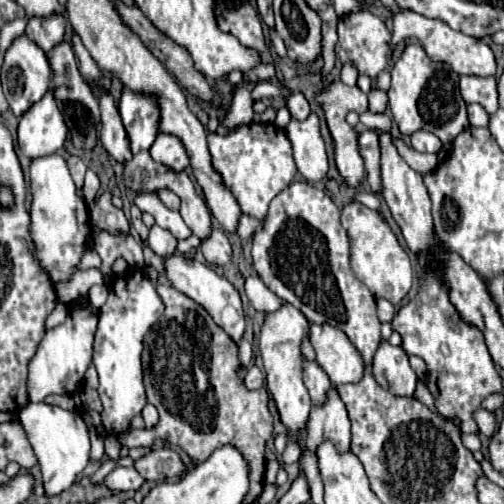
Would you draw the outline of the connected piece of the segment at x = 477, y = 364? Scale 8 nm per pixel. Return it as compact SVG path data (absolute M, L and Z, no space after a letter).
M423 269L417 297L401 307L391 321L391 327L401 335L403 351L407 355L419 355L427 363L427 387L435 397L437 411L443 417L459 417L463 433L477 433L477 425L471 415L487 395L501 391L501 377L495 371L495 363L485 347L481 331L461 321L455 307L449 303L447 289L433 271Z

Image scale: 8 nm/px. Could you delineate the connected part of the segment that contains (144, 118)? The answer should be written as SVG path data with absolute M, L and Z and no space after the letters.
M121 87L117 107L131 141L131 151L139 153L143 149L149 149L159 133L159 119L161 119L159 97L147 93L135 93L127 87Z

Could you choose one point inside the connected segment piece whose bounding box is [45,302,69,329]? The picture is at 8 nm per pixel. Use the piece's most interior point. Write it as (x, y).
(60, 313)

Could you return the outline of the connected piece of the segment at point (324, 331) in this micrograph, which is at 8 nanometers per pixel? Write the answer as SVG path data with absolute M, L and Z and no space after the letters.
M329 323L311 325L309 339L317 353L317 363L335 387L359 383L359 379L363 379L365 361L343 331L331 327Z

